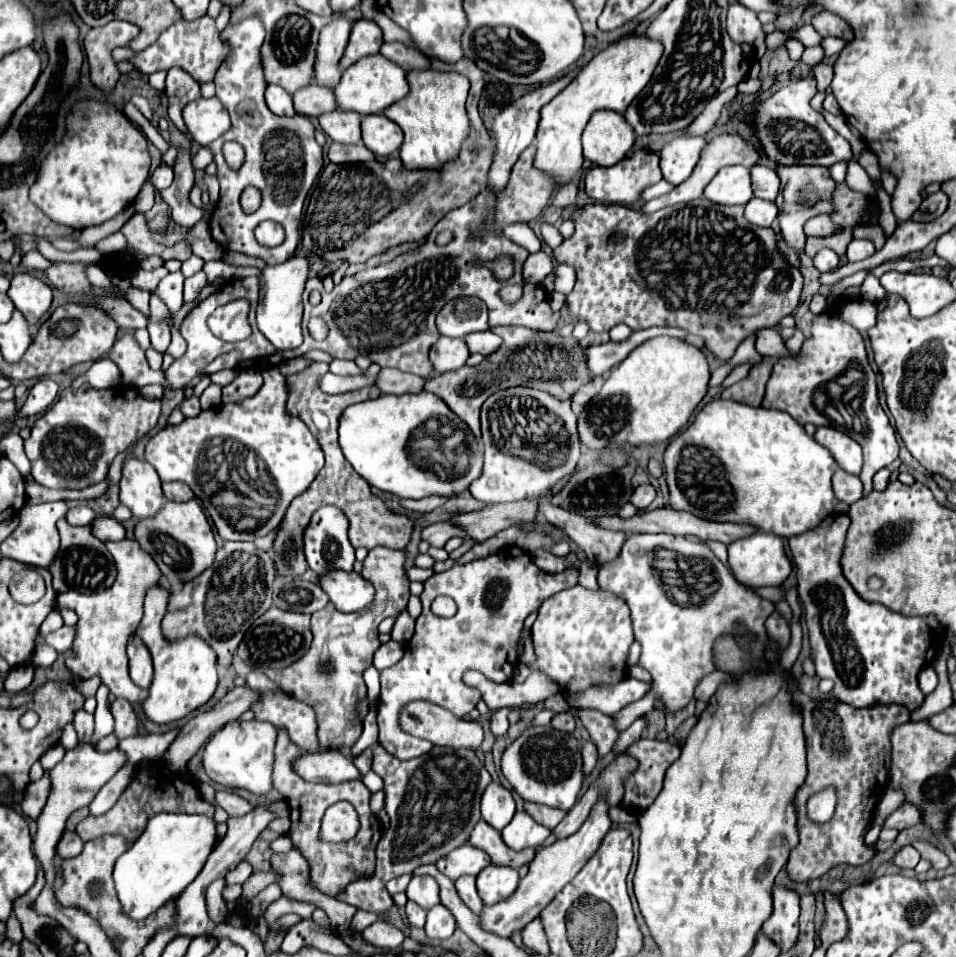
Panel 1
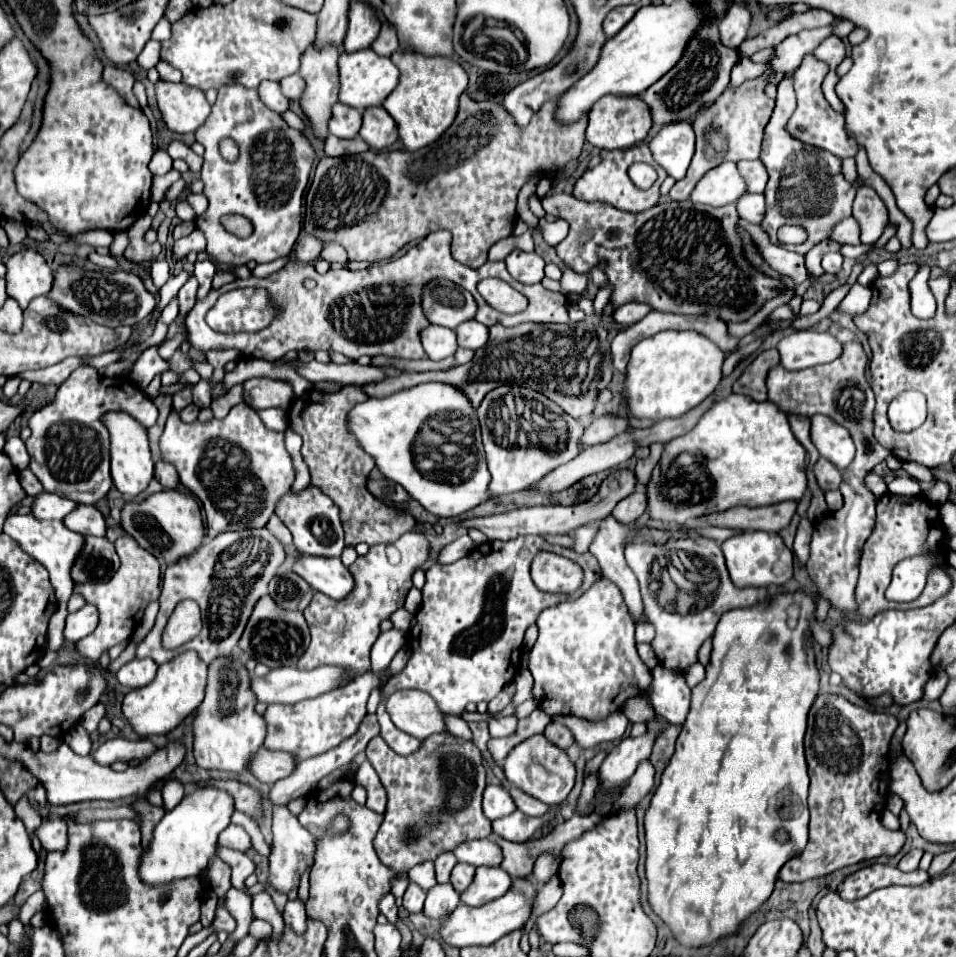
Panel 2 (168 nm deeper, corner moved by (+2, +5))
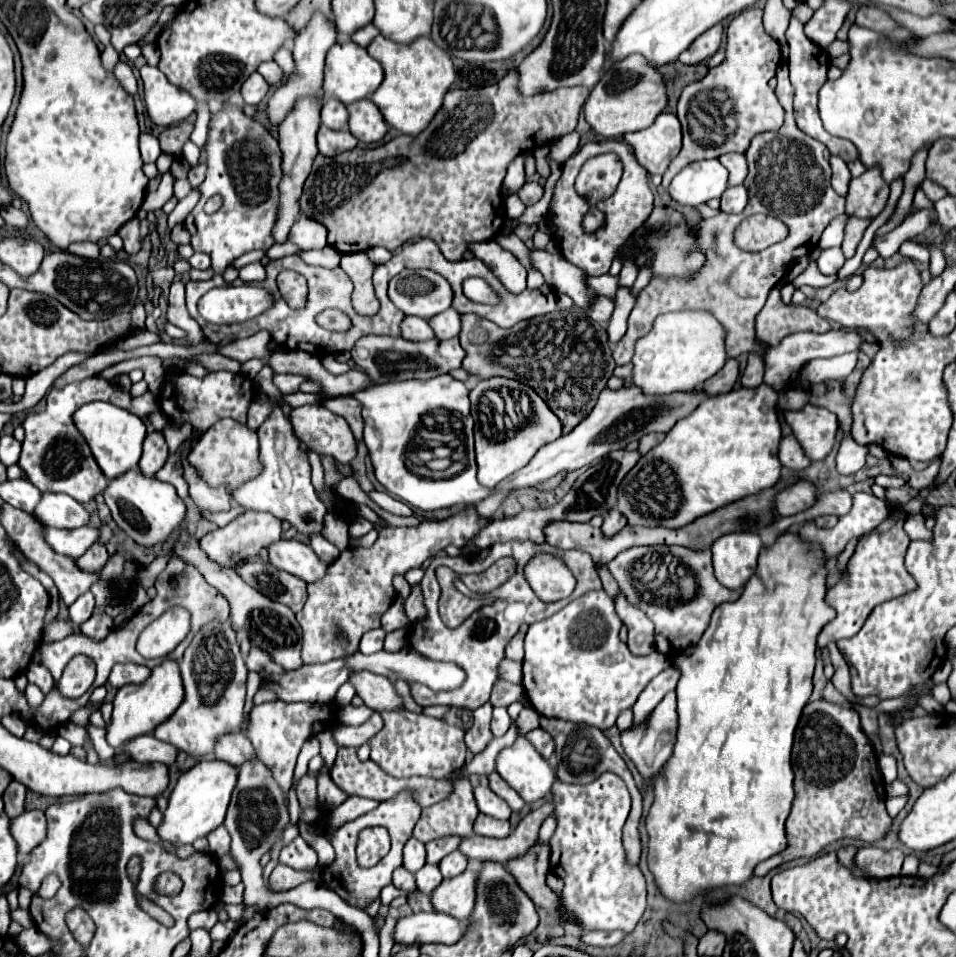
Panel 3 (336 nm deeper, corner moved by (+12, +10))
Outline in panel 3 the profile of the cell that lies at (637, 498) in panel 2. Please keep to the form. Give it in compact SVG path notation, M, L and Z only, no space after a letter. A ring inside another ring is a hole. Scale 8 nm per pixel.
M612 508L606 516L604 516L604 524L602 524L602 534L606 536L606 538L610 538L610 536L614 536L614 534L618 534L622 528L626 526L626 518L616 510L616 508Z

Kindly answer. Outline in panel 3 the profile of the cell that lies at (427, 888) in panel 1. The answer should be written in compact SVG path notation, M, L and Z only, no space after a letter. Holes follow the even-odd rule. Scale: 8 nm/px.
M410 838L404 846L404 868L410 870L412 874L416 874L422 864L426 864L426 850L424 844L416 838Z

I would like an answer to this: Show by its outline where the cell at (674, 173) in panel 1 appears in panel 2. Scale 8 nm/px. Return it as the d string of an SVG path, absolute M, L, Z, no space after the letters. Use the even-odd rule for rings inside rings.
M672 123L664 125L652 137L650 149L654 161L674 179L682 179L694 155L694 129L690 123Z

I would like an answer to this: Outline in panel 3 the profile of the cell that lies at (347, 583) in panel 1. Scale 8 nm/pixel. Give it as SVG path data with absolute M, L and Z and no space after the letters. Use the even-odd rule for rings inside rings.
M280 538L268 546L268 556L274 568L290 572L306 582L318 580L326 572L326 564L316 556L316 552L298 540Z

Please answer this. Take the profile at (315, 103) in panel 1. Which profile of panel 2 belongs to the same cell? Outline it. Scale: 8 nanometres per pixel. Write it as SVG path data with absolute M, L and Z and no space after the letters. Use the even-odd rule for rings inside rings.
M292 75L292 77L284 77L284 81L280 81L282 85L282 93L290 99L290 101L300 101L304 89L306 89L306 83L300 75Z

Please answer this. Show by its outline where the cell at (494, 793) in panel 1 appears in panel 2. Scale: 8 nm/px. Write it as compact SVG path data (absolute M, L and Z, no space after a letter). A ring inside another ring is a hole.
M488 785L486 791L484 791L484 801L482 801L482 809L484 809L484 815L494 821L494 819L500 819L504 815L510 815L516 805L510 797L510 793L504 789L504 787L496 787L496 785Z

